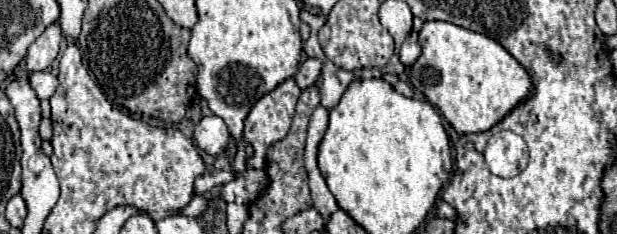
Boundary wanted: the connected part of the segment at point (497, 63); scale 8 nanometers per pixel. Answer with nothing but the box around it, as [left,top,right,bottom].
[410,22,532,134]

